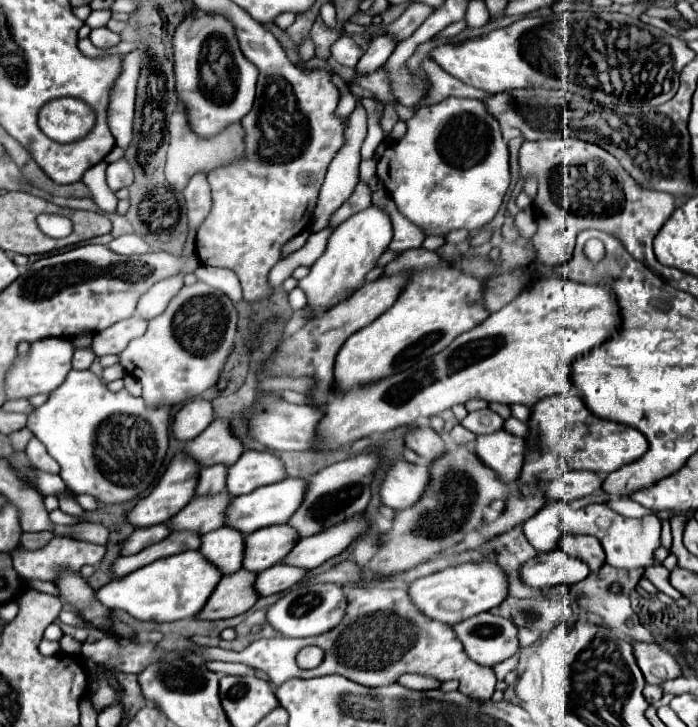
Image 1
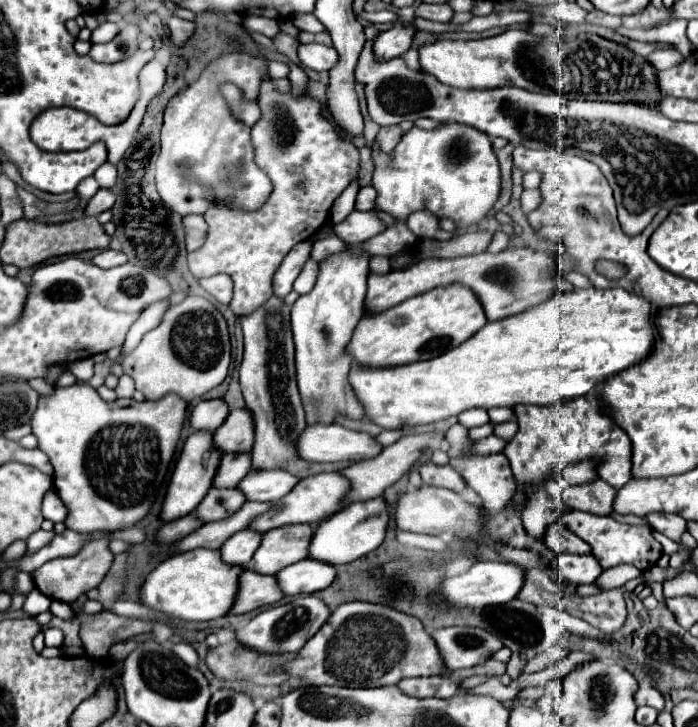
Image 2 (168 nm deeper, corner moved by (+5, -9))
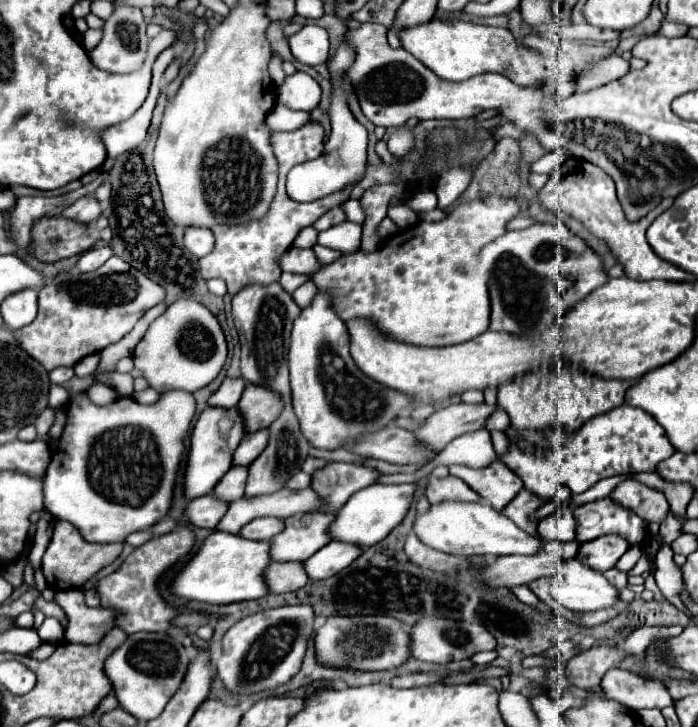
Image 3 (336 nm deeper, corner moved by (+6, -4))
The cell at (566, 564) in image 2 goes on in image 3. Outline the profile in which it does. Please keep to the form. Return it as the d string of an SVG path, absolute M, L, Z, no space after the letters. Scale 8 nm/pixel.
M604 535L596 541L582 543L580 559L586 567L594 571L608 571L612 569L618 559L630 549L630 543L622 535Z

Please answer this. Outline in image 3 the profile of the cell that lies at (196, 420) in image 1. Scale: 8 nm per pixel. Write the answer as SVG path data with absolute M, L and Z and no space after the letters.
M226 377L224 383L220 385L220 389L210 397L208 405L220 405L224 409L230 409L230 407L236 407L240 397L242 397L242 391L246 387L246 381L242 377L238 379L230 379Z

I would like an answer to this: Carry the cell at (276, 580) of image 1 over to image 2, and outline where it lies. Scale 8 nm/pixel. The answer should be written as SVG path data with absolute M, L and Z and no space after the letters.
M299 560L283 570L279 570L277 586L285 596L311 594L327 588L335 578L335 566L325 566L321 562Z

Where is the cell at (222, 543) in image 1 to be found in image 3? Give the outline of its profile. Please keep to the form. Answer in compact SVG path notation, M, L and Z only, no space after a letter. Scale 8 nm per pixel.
M258 517L242 527L240 535L252 541L270 541L274 535L284 531L284 519L280 517Z

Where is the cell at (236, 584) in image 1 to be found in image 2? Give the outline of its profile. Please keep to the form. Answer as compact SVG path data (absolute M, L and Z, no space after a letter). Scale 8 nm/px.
M245 570L239 576L239 590L229 614L245 614L267 604L275 604L283 598L273 576L263 576L253 570Z

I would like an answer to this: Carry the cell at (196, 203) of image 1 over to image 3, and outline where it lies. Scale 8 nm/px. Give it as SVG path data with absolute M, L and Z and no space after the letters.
M186 229L184 245L196 257L206 257L214 249L214 235L210 229Z

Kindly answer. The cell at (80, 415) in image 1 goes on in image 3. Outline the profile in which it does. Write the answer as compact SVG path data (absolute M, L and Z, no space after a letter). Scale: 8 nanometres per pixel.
M168 391L160 395L160 401L154 405L140 405L138 401L124 397L124 399L116 399L114 403L106 405L106 407L98 407L94 405L86 393L76 393L70 395L70 401L66 407L58 407L56 411L56 421L50 429L50 449L52 449L52 463L44 475L44 507L54 515L54 519L64 519L68 523L72 523L80 535L88 541L88 543L112 543L112 541L120 541L124 543L124 539L134 533L134 531L144 531L150 529L154 523L158 523L172 507L172 497L174 497L174 485L176 485L176 477L178 477L178 469L182 463L182 455L184 455L184 437L188 435L192 417L196 413L196 401L192 397L192 393L184 393L184 391Z

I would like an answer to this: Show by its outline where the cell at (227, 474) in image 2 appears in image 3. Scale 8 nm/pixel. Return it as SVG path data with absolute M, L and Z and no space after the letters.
M270 429L246 433L240 447L234 453L234 465L250 465L266 449L268 437L270 437Z

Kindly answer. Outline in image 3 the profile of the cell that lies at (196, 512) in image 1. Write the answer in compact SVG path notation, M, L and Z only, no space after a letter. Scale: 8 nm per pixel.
M234 465L234 467L220 479L220 483L214 487L212 495L216 495L218 499L232 497L232 499L228 499L228 503L234 501L234 499L240 499L240 497L244 495L246 479L248 479L248 467Z

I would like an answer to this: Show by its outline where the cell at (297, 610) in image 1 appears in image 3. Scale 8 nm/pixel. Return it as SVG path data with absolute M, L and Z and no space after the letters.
M310 605L268 609L234 623L222 639L222 655L216 661L218 677L226 691L234 695L254 695L288 683L300 671L308 639L312 637L312 625L314 613Z

